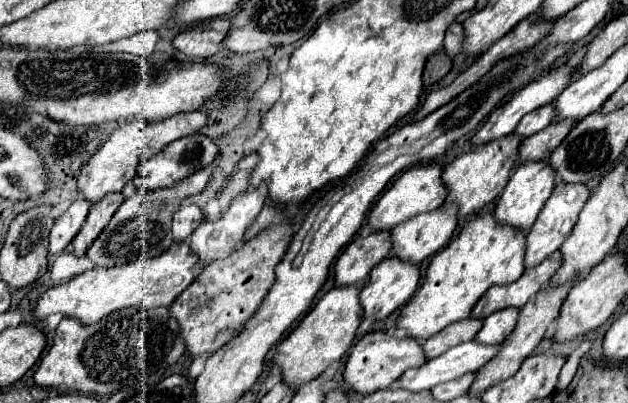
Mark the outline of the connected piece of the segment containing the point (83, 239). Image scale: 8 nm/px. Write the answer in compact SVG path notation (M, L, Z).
M111 192L107 194L101 202L93 204L91 210L89 210L89 216L83 224L83 228L79 230L79 234L73 238L73 248L75 248L75 254L77 256L83 256L87 246L99 236L99 232L109 224L111 216L115 214L115 210L119 208L119 204L125 200L123 192Z

